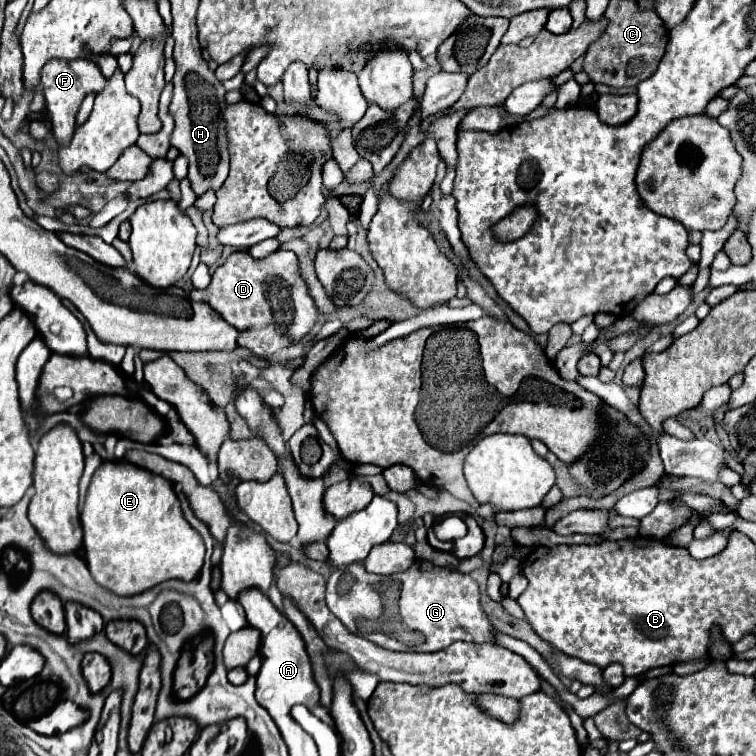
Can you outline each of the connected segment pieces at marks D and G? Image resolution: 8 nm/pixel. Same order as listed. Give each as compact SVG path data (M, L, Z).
M245 250L227 256L205 290L193 290L191 300L205 300L213 306L229 324L237 328L255 326L255 332L239 336L239 346L253 350L259 356L271 356L279 348L301 340L315 322L315 304L307 294L307 284L299 276L299 258L293 252L271 252L261 260Z
M415 560L409 570L391 574L391 576L375 576L369 574L363 564L351 564L351 568L339 568L327 580L325 600L329 610L345 624L345 628L381 648L395 652L437 652L447 648L457 640L465 642L493 642L493 626L479 606L479 588L471 576L461 574L457 570L441 568L431 564L429 560Z

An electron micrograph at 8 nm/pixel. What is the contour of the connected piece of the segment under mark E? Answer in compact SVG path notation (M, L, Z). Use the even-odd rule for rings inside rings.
M125 460L101 462L87 488L81 512L81 524L83 524L83 558L87 562L91 576L95 578L97 584L109 588L119 596L139 594L169 578L193 580L203 566L205 556L203 538L185 520L173 484L169 480L163 480L161 476L155 476L153 472L139 470L131 462Z

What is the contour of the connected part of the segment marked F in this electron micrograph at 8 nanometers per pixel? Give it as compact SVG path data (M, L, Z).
M87 58L83 60L49 60L41 72L43 96L47 102L47 110L53 124L53 136L59 144L69 144L71 136L77 128L75 116L87 92L99 92L105 86L105 78L99 72L99 66Z

